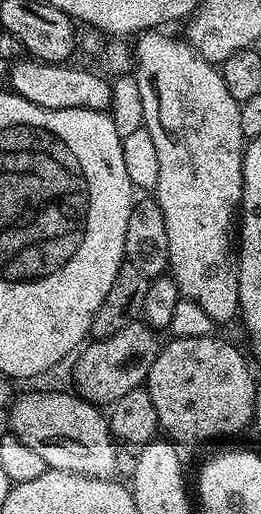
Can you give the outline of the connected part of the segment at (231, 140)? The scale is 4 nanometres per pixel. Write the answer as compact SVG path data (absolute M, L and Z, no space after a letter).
M148 30L138 37L133 44L133 79L139 97L141 98L141 110L143 111L143 128L151 135L151 144L155 147L155 160L159 165L155 168L155 192L153 198L161 206L161 214L165 214L165 228L169 239L169 274L177 282L179 293L184 299L197 302L205 314L210 316L212 323L227 322L238 315L239 311L239 263L237 251L238 225L237 213L243 203L243 149L245 141L241 134L241 110L240 101L225 90L223 73L216 65L211 64L197 50L193 50L186 39L175 36L166 36L163 30Z

